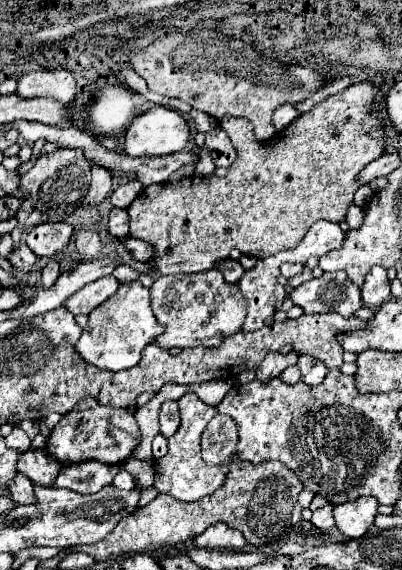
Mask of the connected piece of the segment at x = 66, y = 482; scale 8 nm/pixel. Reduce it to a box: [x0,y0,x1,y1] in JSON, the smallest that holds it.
[54,461,120,495]

